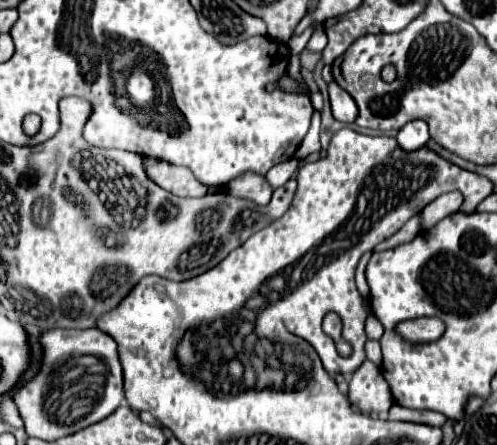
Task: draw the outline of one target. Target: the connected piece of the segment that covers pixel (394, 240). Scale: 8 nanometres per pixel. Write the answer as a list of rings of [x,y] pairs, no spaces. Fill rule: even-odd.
[[[415,214],[415,216],[411,216],[391,238],[379,242],[379,244],[375,246],[375,250],[381,252],[381,250],[395,248],[395,246],[399,246],[399,244],[405,244],[405,242],[409,242],[413,236],[417,236],[419,232],[421,232],[421,216]]]

